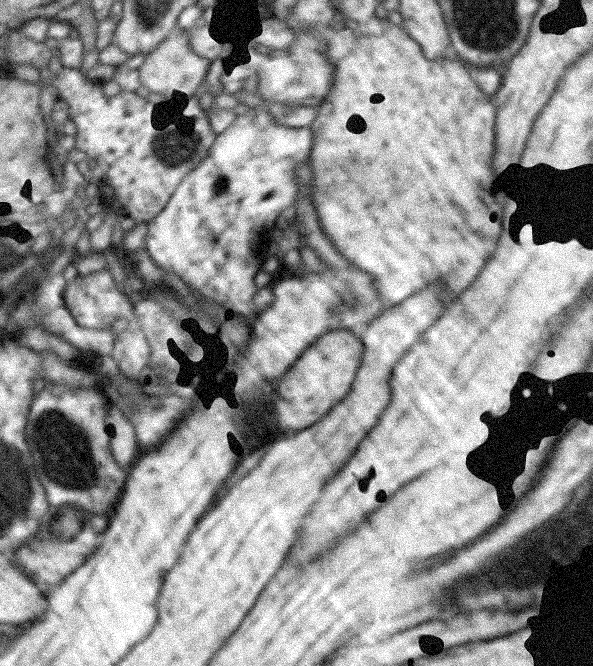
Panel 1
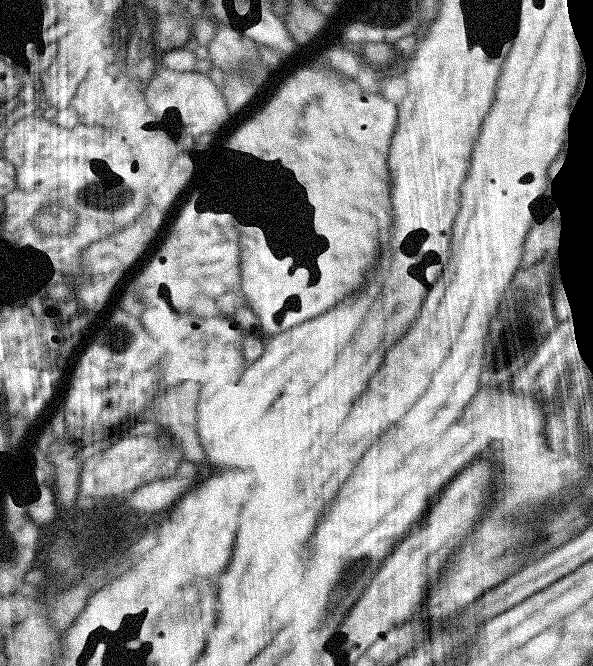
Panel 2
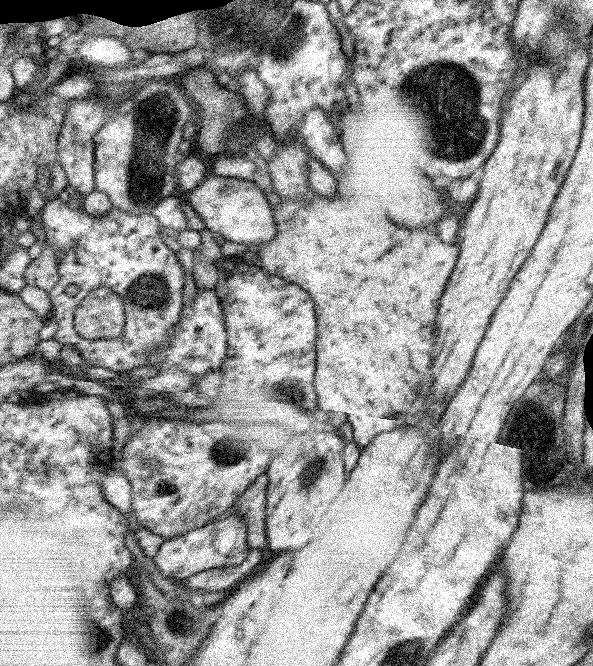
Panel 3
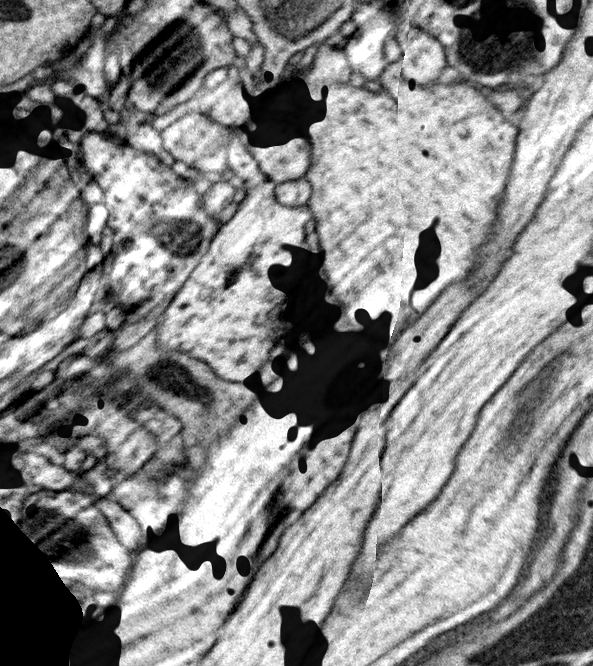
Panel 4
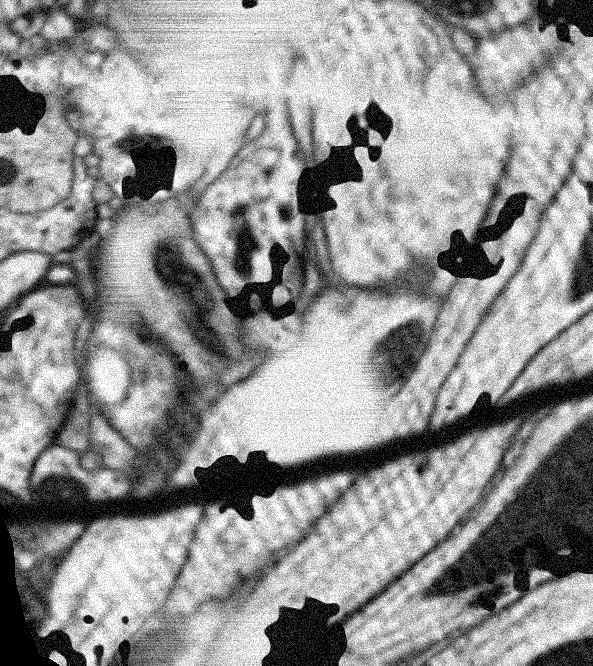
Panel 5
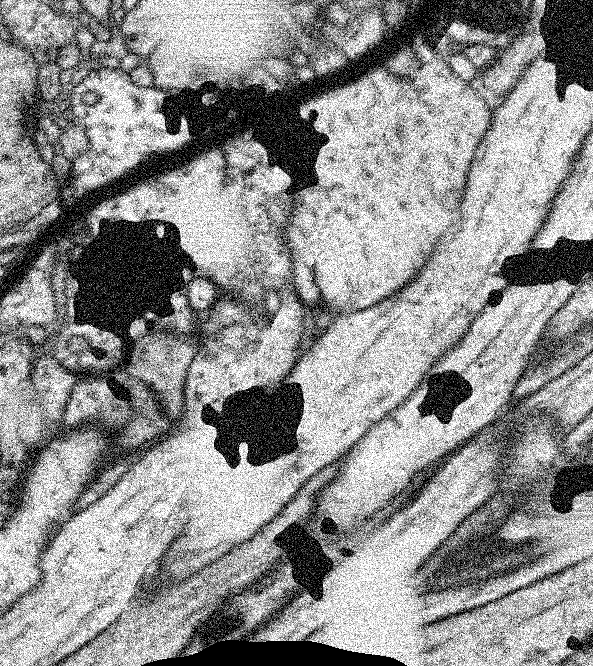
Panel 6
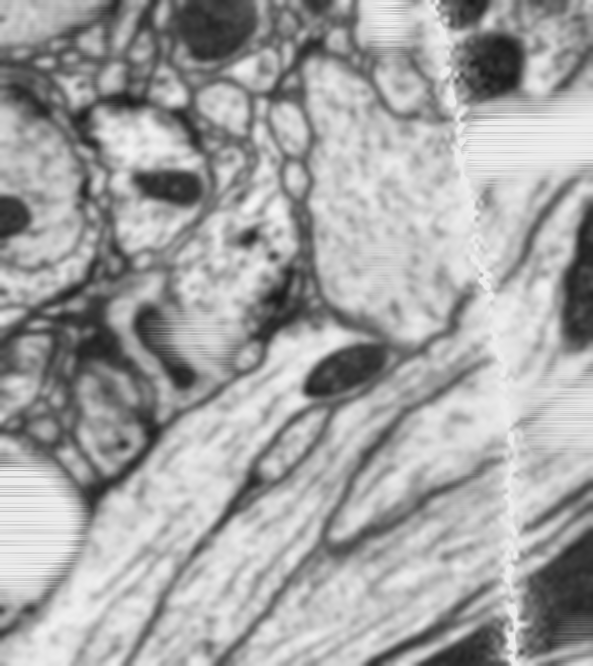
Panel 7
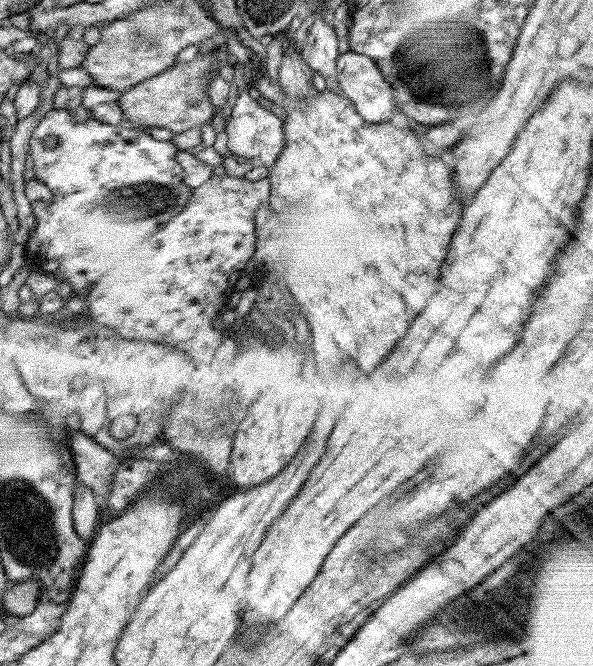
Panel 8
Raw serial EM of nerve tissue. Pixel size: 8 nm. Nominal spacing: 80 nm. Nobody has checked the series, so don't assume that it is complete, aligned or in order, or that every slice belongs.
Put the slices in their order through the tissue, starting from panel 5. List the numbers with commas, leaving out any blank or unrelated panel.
5, 7, 4, 1, 8, 6, 2, 3

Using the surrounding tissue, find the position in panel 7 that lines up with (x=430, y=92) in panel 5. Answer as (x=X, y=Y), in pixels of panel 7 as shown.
(x=442, y=195)

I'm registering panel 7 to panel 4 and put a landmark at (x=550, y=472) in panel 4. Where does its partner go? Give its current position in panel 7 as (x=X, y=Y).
(x=544, y=511)

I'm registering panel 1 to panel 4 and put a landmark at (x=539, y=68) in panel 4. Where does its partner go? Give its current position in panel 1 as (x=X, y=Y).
(x=508, y=45)

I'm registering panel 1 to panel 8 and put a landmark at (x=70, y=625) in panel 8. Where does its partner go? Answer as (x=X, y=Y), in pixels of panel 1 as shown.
(x=113, y=557)

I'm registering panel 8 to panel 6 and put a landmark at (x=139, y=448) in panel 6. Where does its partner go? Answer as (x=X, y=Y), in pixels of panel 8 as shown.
(x=193, y=524)

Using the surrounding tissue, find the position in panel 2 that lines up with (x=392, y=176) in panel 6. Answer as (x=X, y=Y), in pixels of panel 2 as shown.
(x=311, y=183)

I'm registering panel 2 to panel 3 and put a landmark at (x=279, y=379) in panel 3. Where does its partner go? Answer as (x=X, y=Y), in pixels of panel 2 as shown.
(x=196, y=253)

